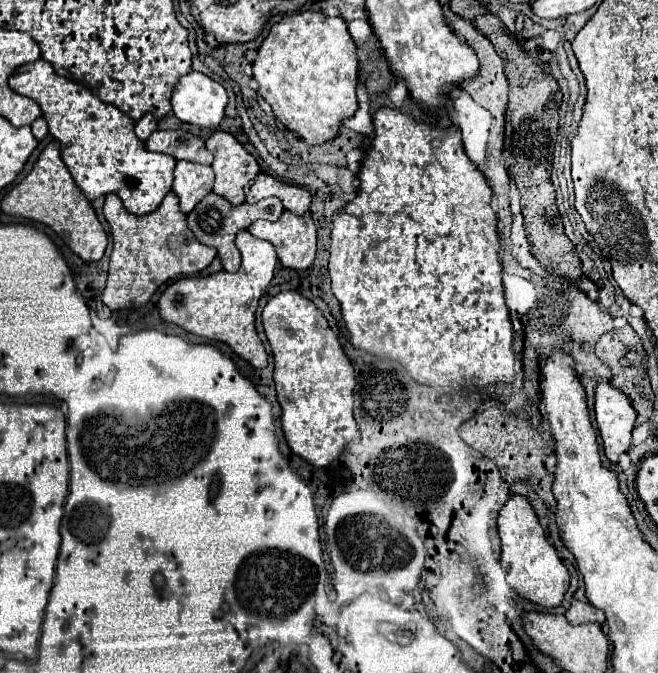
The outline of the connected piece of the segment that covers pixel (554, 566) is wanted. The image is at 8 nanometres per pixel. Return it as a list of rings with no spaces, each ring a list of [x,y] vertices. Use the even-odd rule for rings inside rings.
[[[510,495],[498,513],[498,531],[502,539],[502,567],[508,573],[508,583],[528,601],[542,607],[556,607],[562,603],[570,583],[570,573],[548,543],[544,529],[538,523],[532,503],[524,495]]]

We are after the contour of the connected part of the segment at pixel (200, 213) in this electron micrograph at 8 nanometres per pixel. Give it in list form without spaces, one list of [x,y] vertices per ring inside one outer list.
[[[210,193],[206,195],[196,207],[192,213],[188,213],[188,227],[192,229],[192,233],[196,235],[198,241],[202,241],[204,245],[210,245],[210,247],[216,247],[218,249],[218,257],[222,261],[222,267],[224,271],[228,273],[234,273],[238,271],[240,267],[240,251],[236,249],[234,245],[234,237],[240,229],[248,229],[254,221],[258,219],[268,219],[268,221],[276,221],[280,215],[282,215],[282,203],[276,199],[276,197],[268,197],[268,199],[262,199],[254,205],[250,203],[242,203],[238,207],[230,205],[224,197],[216,195],[216,193]]]

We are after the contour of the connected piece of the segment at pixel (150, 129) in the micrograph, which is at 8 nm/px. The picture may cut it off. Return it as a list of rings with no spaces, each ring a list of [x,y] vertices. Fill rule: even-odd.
[[[146,113],[142,119],[136,121],[136,137],[140,141],[146,141],[148,135],[154,133],[154,131],[156,131],[156,119],[150,113]]]

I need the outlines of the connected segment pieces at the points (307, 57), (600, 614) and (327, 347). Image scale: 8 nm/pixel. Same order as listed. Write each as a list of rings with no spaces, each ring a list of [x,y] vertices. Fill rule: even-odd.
[[[298,11],[282,17],[272,25],[268,37],[258,49],[258,57],[252,63],[254,79],[258,81],[258,95],[272,107],[274,117],[290,131],[296,131],[306,143],[316,145],[332,139],[338,133],[340,121],[352,117],[358,109],[356,85],[358,85],[358,61],[356,47],[346,29],[342,17],[330,17],[322,11]]]
[[[572,599],[568,611],[566,611],[566,619],[572,623],[572,625],[580,625],[580,623],[588,623],[588,621],[596,621],[596,623],[604,623],[604,611],[602,609],[596,609],[594,605],[590,603],[584,603],[584,601],[578,601],[578,599]]]
[[[296,291],[274,295],[262,311],[262,323],[274,353],[274,383],[288,447],[314,467],[326,467],[358,433],[352,415],[354,367],[322,311]]]

